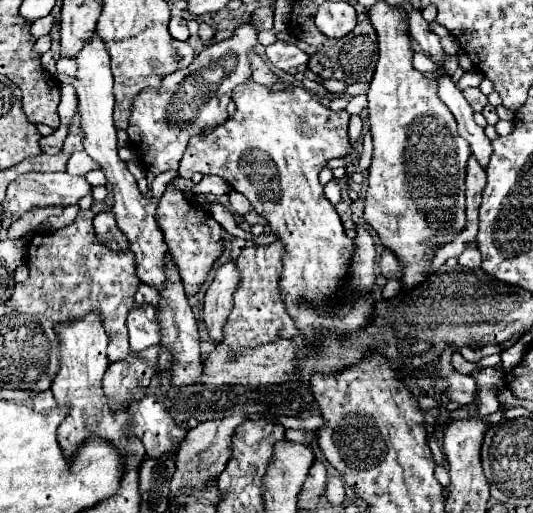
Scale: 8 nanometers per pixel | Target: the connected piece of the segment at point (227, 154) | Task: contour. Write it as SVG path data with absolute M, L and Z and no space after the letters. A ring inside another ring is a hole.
M254 81L248 85L240 85L234 89L232 99L236 103L236 113L226 119L222 125L214 127L210 133L202 133L188 141L186 153L180 161L180 177L190 179L194 173L202 175L218 175L222 177L234 191L248 197L258 215L262 215L272 233L284 243L284 269L280 275L280 295L284 305L288 307L290 317L294 319L298 331L304 337L307 347L320 347L324 339L340 341L346 335L364 331L368 327L370 315L374 311L372 295L356 295L352 305L344 299L346 279L348 279L348 263L354 255L354 241L346 237L342 221L334 211L334 205L324 197L324 189L318 183L320 171L326 167L330 159L348 155L348 111L334 113L324 107L310 91L284 83L282 91L266 89Z

